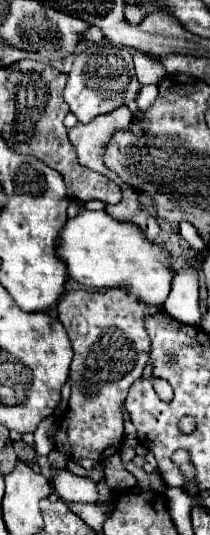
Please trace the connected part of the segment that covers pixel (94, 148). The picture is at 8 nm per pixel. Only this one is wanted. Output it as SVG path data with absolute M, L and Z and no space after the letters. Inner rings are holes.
M122 105L110 113L92 119L90 123L78 123L72 129L68 129L68 139L76 147L80 165L116 181L116 175L104 169L102 155L112 133L120 129L128 129L130 121L132 121L132 113L126 105Z

